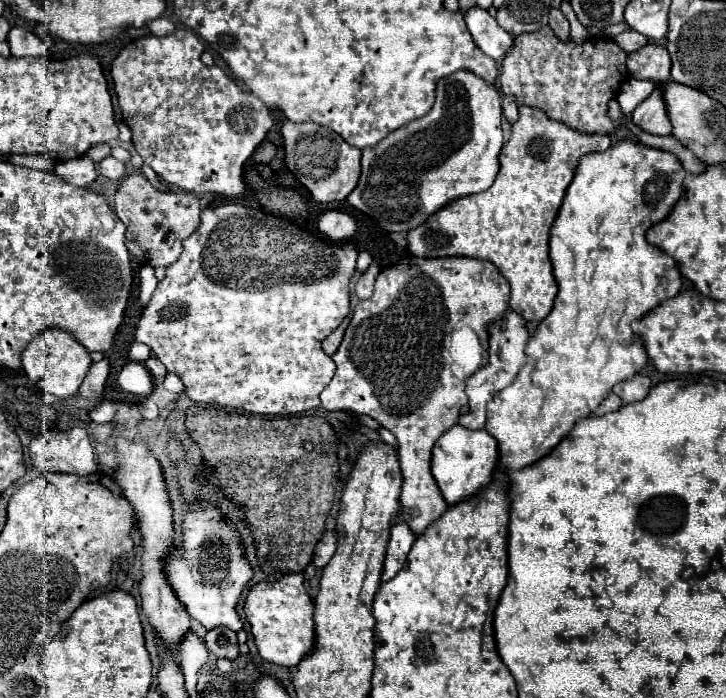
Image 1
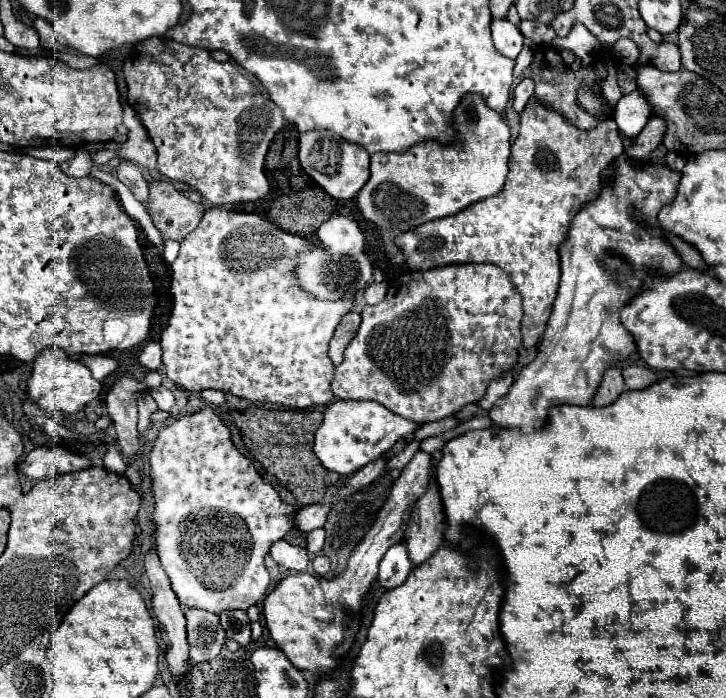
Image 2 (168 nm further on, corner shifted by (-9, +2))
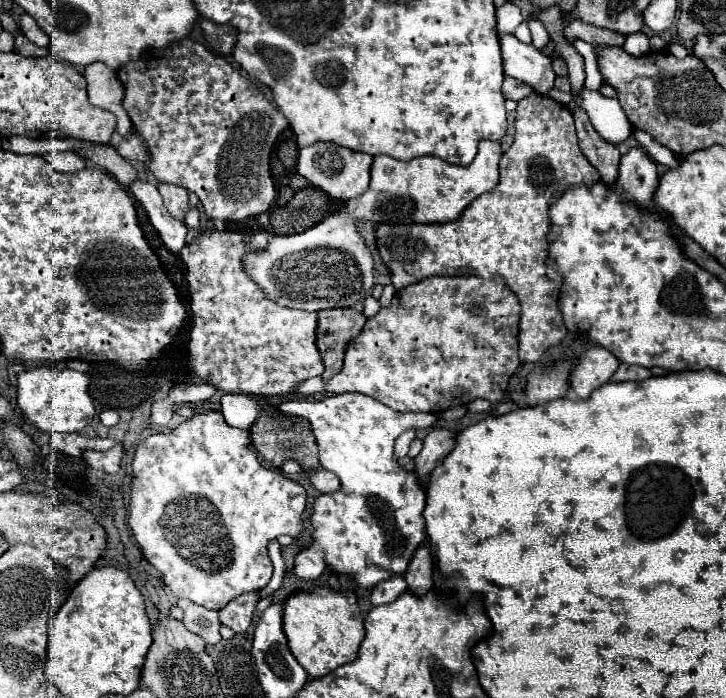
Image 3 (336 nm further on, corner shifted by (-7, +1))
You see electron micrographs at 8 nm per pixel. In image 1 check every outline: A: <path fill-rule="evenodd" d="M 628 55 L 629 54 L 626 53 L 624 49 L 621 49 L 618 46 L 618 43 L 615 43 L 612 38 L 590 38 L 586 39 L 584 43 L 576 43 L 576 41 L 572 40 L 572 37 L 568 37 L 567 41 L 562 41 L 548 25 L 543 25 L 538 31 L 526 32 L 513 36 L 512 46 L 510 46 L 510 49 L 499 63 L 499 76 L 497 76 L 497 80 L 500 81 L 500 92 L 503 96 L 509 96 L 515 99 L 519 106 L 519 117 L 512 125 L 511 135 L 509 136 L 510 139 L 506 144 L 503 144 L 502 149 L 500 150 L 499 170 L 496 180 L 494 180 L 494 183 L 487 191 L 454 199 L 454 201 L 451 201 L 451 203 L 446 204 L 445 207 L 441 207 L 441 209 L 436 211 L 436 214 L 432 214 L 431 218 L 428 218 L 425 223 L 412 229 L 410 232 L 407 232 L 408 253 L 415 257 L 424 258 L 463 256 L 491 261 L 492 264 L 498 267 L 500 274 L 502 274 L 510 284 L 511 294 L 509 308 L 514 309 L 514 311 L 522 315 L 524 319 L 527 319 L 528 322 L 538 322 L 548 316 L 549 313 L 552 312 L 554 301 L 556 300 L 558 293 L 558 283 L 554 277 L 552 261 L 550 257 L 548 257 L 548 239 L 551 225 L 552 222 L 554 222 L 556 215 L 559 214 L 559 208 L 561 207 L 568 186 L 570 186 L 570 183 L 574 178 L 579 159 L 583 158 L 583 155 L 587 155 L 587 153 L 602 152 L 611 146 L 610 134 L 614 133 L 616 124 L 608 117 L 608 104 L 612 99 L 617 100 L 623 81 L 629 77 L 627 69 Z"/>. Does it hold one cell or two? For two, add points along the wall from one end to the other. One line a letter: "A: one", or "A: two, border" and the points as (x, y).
A: two, border (519, 106), (539, 108), (551, 118), (566, 122), (572, 128), (609, 136)

